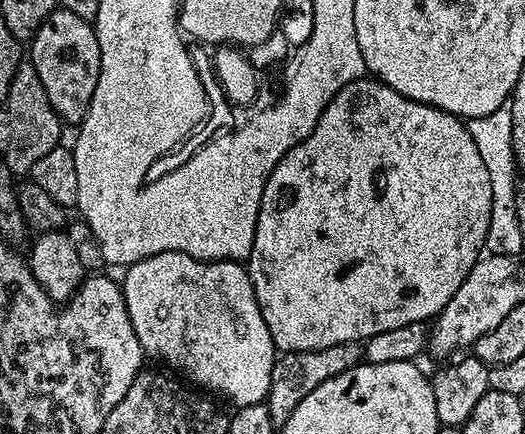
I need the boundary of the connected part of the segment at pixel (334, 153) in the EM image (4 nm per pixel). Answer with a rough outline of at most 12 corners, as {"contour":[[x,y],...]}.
{"contour":[[348,83],[270,173],[273,346],[425,323],[482,258],[466,124]]}

